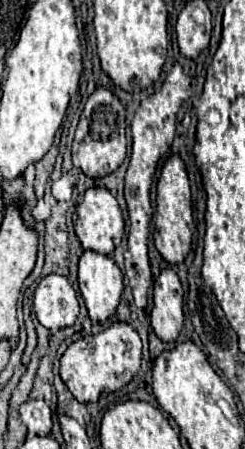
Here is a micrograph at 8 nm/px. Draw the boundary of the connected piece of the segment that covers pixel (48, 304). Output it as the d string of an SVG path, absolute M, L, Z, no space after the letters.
M48 274L34 294L34 314L48 330L72 326L78 318L78 298L66 276Z

